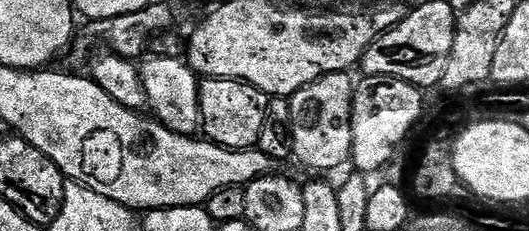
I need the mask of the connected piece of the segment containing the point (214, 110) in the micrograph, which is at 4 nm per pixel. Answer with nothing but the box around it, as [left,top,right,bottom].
[198,79,268,149]

